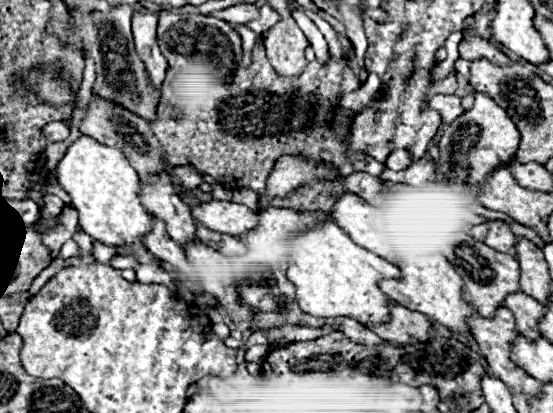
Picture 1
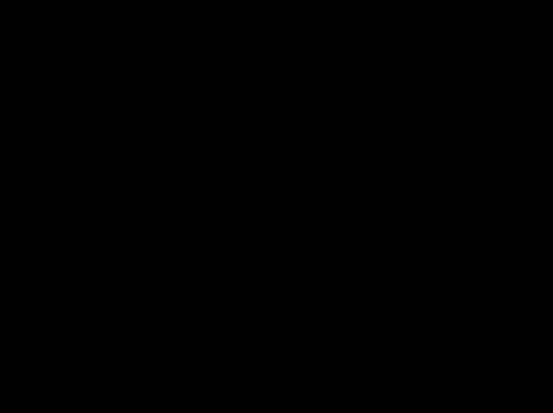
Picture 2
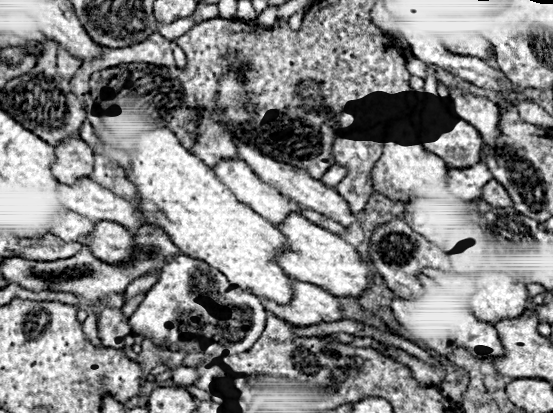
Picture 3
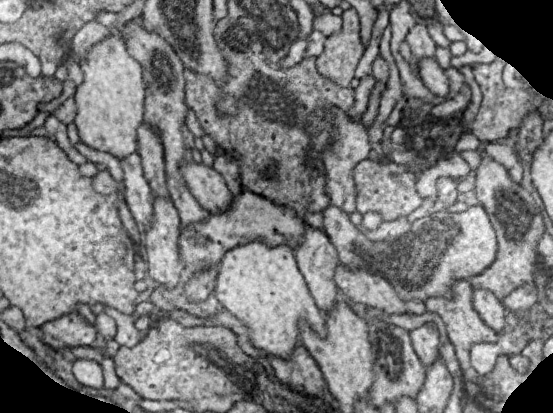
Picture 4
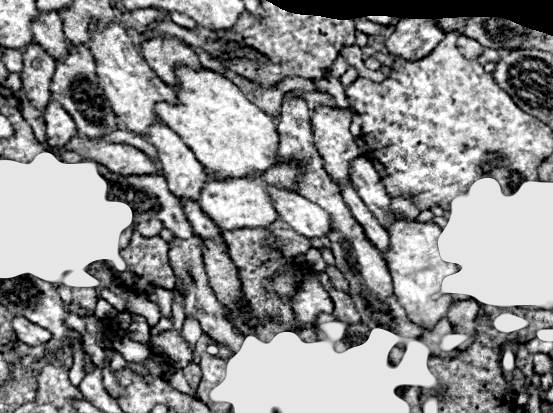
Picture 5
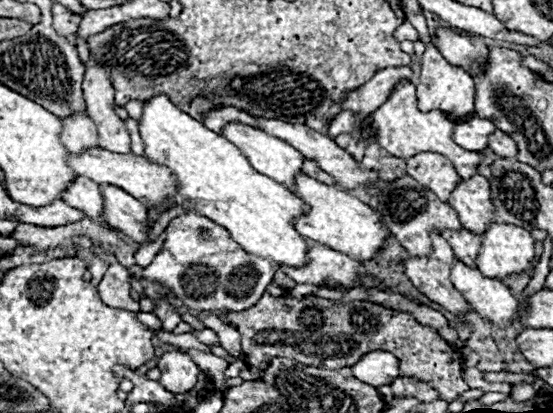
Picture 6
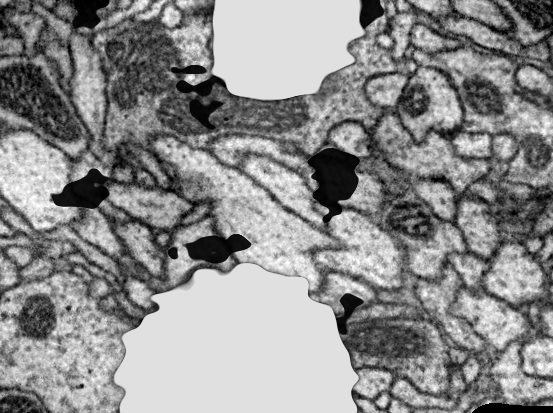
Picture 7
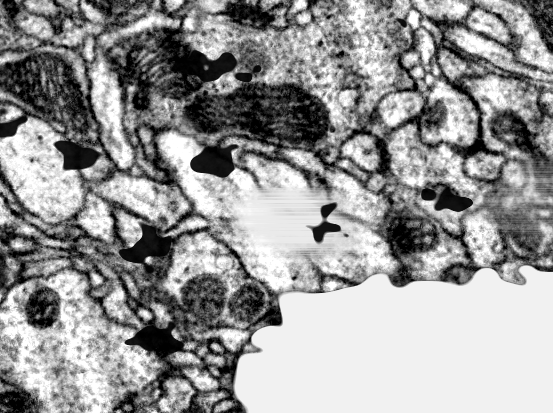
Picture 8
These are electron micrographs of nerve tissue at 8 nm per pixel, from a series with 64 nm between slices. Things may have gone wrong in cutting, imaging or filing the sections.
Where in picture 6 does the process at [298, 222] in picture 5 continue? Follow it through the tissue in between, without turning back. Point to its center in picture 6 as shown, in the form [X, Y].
[153, 184]

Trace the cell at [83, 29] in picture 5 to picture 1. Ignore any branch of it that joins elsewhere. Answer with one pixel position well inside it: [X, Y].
[494, 334]

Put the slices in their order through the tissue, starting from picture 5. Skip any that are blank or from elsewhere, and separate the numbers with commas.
5, 4, 1, 7, 8, 6, 3

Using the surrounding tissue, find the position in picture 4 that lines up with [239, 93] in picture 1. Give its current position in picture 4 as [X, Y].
[273, 75]

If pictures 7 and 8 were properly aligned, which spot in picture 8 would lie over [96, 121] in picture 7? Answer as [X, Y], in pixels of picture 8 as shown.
[114, 121]

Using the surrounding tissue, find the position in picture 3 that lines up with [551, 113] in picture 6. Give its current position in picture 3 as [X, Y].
[552, 167]

